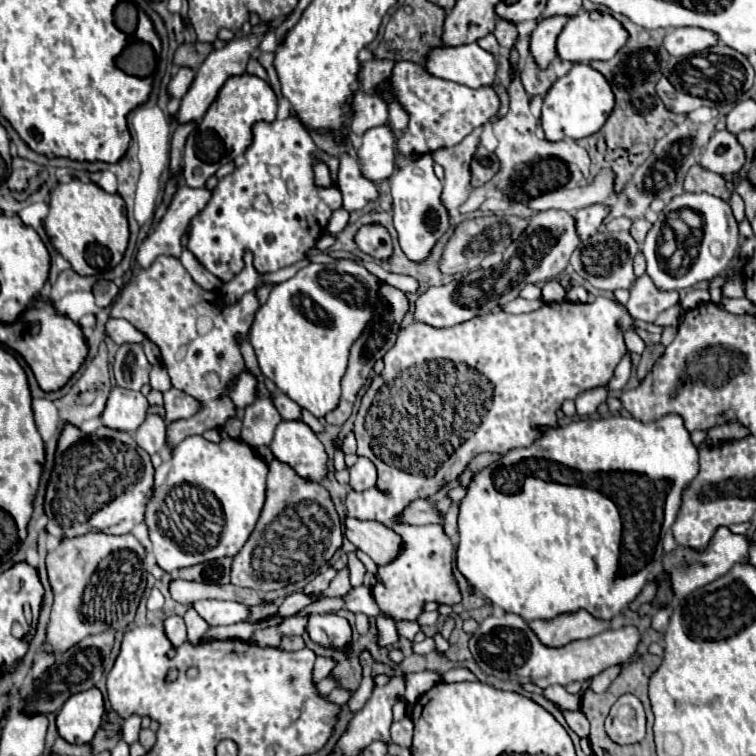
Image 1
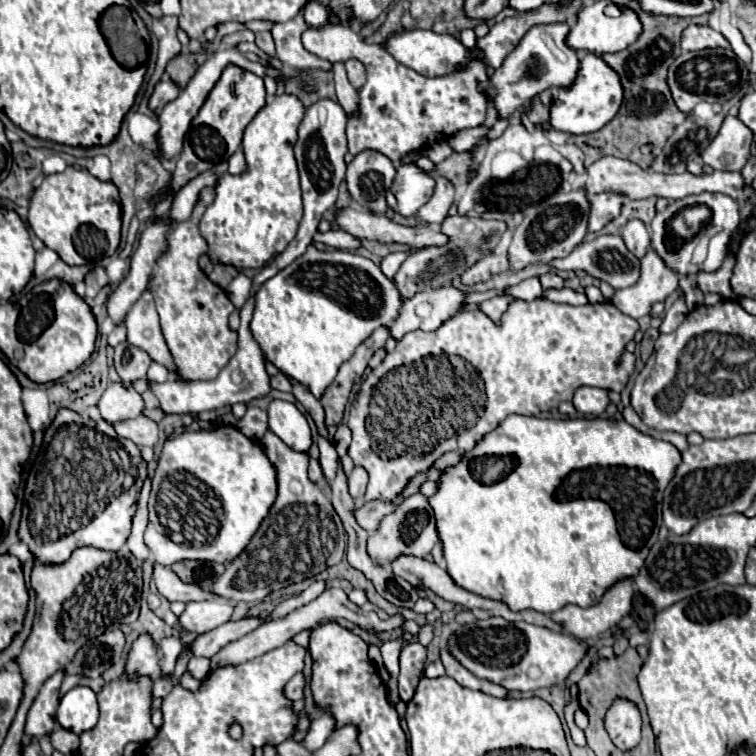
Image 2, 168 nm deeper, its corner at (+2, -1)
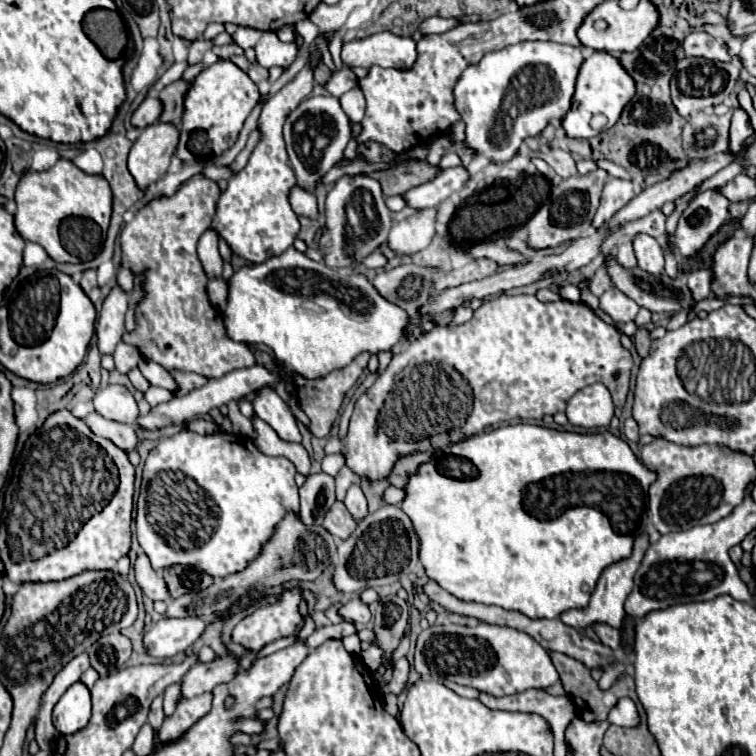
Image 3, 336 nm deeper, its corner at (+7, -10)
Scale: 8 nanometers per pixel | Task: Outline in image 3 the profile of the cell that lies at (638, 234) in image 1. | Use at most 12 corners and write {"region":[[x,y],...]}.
{"region":[[631,241],[617,247],[617,263],[625,269],[637,265]]}

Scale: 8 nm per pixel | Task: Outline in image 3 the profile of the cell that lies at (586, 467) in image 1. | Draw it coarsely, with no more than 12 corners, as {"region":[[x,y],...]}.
{"region":[[517,423],[431,453],[401,509],[429,579],[587,607],[657,479]]}

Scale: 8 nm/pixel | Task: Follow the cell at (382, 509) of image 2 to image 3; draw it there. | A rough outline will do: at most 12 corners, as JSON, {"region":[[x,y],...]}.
{"region":[[341,501],[325,515],[323,527],[347,539],[357,527]]}

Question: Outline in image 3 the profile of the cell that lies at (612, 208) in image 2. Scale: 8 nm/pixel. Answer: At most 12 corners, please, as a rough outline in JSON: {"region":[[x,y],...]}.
{"region":[[611,177],[593,227],[601,227],[635,197],[629,179]]}

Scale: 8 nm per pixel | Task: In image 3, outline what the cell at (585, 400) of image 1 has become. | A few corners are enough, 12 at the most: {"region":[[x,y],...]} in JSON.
{"region":[[603,383],[577,391],[565,413],[575,427],[607,427],[613,401]]}

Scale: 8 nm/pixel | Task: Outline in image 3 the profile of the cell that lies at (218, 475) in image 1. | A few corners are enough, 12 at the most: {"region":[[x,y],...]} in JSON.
{"region":[[181,431],[143,467],[157,571],[243,571],[299,511],[287,457]]}

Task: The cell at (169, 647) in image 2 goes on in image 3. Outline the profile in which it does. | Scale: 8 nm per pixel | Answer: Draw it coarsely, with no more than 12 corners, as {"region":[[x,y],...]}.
{"region":[[157,697],[149,711],[155,735],[161,729],[163,717],[163,697]]}

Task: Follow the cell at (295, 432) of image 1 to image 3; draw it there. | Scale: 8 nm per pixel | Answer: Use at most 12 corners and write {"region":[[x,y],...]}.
{"region":[[261,387],[253,399],[255,413],[281,439],[301,441],[287,403],[273,387]]}

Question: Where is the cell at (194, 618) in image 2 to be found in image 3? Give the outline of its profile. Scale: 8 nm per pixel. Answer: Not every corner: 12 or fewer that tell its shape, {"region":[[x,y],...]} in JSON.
{"region":[[199,617],[161,619],[143,637],[147,655],[171,659],[205,631]]}

